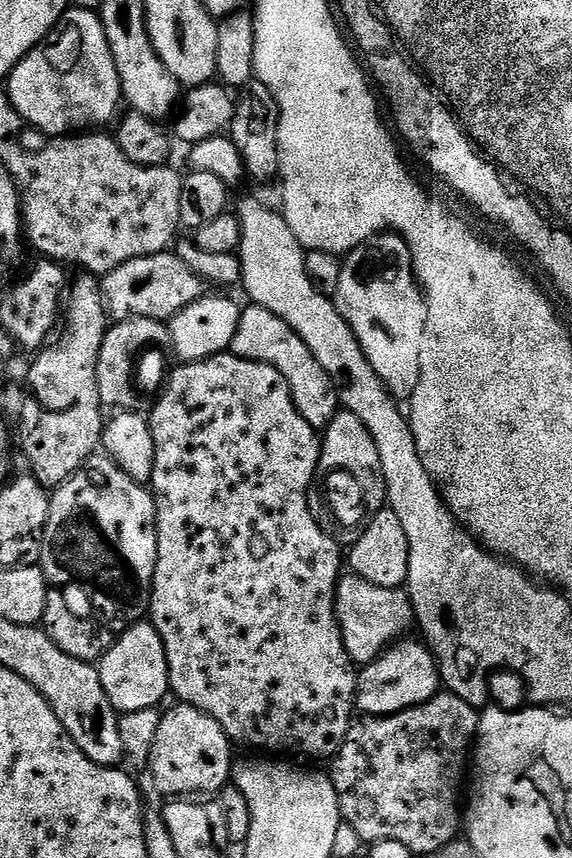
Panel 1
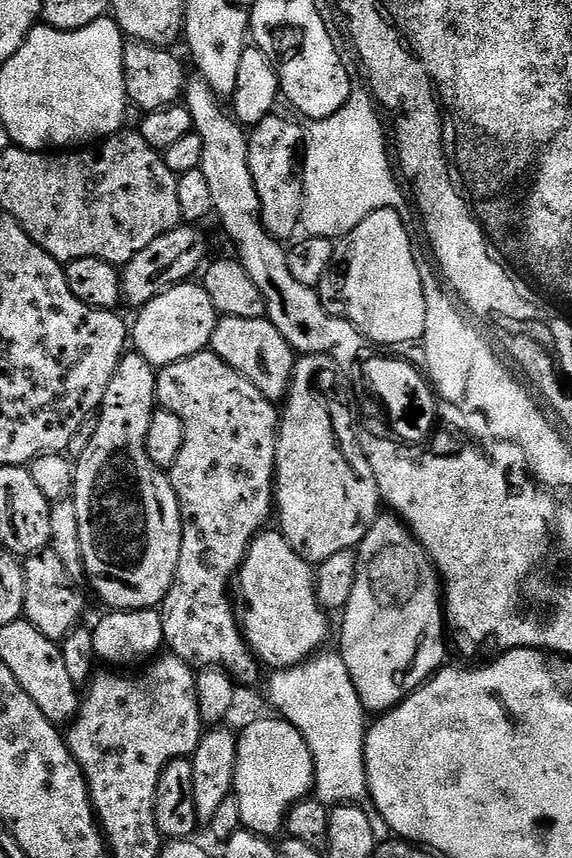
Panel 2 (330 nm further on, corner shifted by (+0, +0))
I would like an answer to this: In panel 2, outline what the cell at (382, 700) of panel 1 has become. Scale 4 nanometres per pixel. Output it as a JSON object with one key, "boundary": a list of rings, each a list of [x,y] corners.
{"boundary":[[[395,515],[377,516],[355,553],[356,573],[350,598],[342,609],[344,621],[340,624],[338,651],[346,662],[346,670],[354,682],[354,690],[358,690],[365,713],[383,714],[401,704],[409,692],[415,692],[445,667],[446,612],[442,607],[442,585],[423,546]]]}

